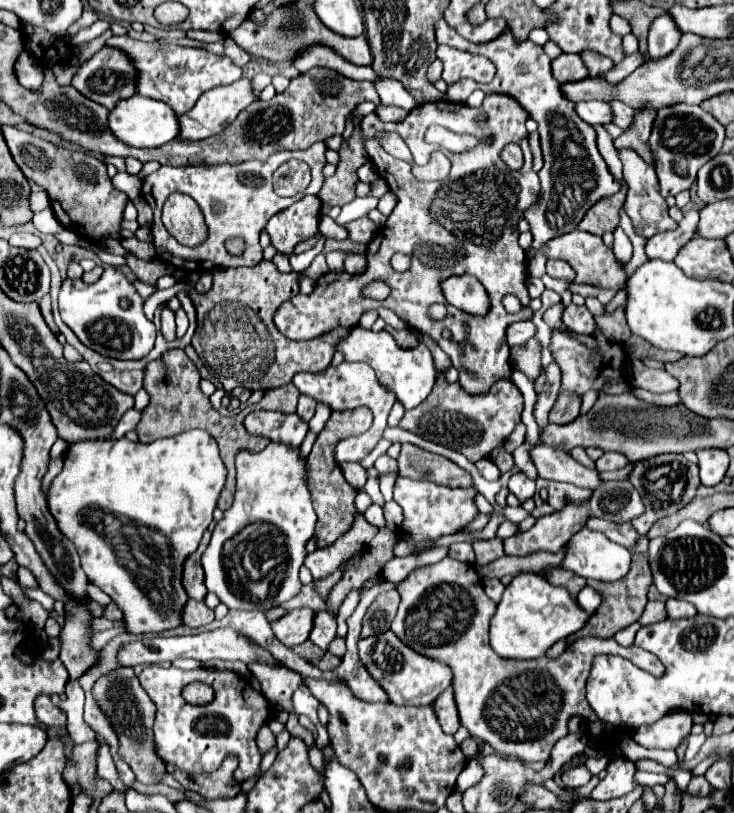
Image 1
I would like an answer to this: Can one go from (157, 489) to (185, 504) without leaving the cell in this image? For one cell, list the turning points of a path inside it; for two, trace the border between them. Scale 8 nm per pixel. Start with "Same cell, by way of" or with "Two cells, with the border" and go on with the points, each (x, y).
Same cell, by way of (174, 496)

